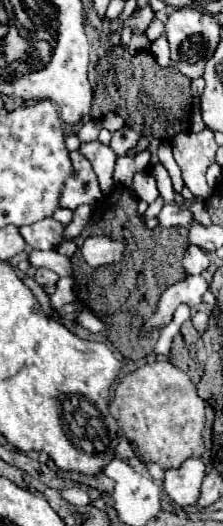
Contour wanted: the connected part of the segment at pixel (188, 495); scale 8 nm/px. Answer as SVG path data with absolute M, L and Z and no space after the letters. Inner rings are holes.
M187 459L179 469L165 471L165 491L177 505L195 505L201 493L201 481L205 477L205 465L201 459Z

